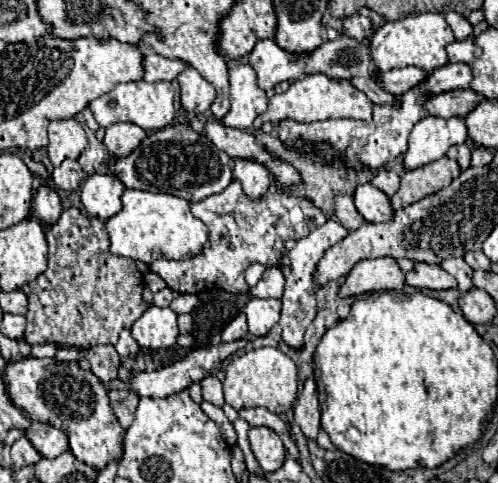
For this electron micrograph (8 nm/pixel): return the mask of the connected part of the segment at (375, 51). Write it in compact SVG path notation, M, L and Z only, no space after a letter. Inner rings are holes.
M420 13L400 21L386 21L372 35L370 55L380 71L390 71L408 65L434 71L438 67L448 65L450 59L446 55L446 45L452 41L454 41L454 33L450 31L450 25L444 21L442 13Z

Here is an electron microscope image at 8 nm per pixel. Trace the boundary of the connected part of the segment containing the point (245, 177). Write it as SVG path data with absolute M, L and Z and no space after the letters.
M236 159L234 179L240 181L244 195L250 199L262 199L262 195L266 195L268 187L272 185L272 179L266 167L246 159Z

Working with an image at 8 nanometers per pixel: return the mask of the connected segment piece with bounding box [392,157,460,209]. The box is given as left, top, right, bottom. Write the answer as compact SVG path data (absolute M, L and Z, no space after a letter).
M442 157L434 163L428 163L412 171L406 171L402 175L400 191L392 197L392 207L402 209L424 199L426 195L434 195L434 191L440 191L442 187L446 187L458 175L460 175L458 163L448 157Z

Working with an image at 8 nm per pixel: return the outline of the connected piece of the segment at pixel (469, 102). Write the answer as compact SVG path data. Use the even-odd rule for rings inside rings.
M462 89L462 91L444 91L442 95L430 95L426 99L426 113L428 115L438 115L438 117L466 117L468 111L472 111L482 97L474 93L472 89Z

